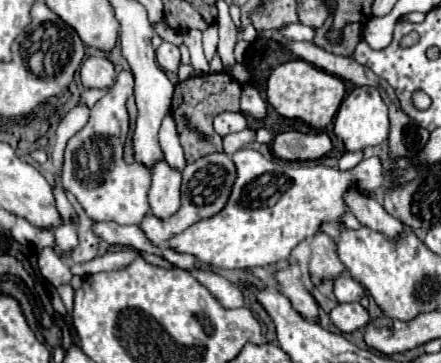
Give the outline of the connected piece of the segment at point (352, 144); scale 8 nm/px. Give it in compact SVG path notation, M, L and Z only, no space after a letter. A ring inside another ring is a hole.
M356 86L340 104L338 114L334 118L334 134L346 146L346 150L364 150L368 146L382 144L388 138L388 108L380 96L380 92L372 86Z

